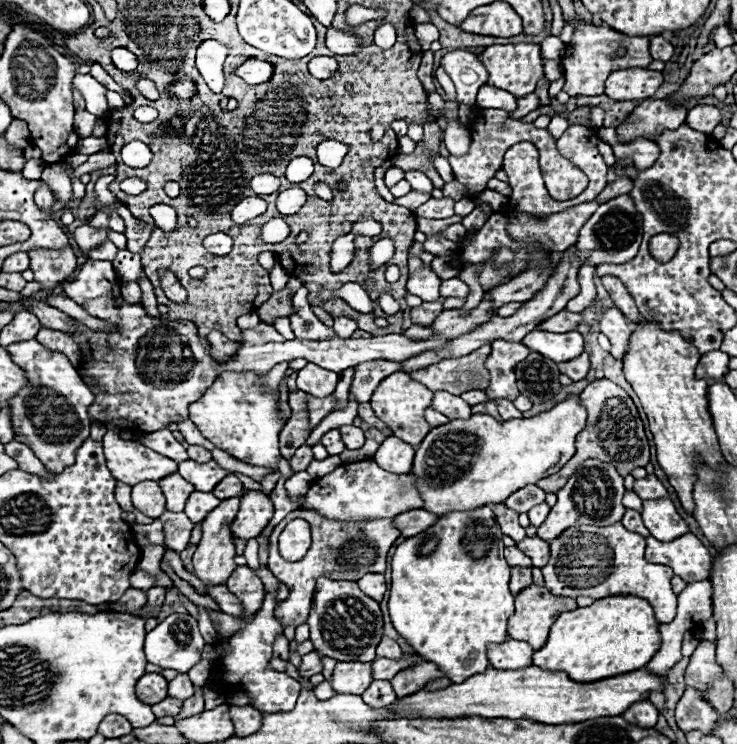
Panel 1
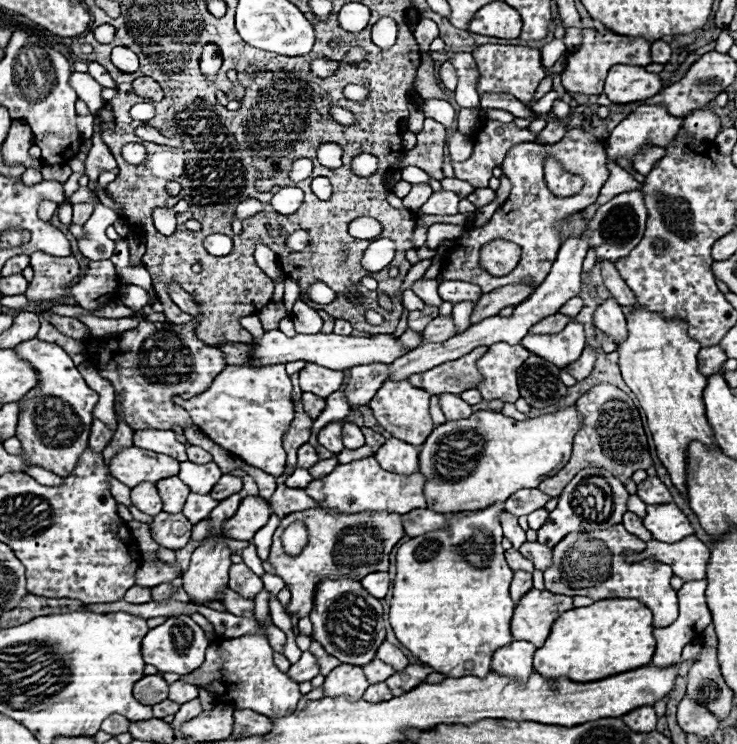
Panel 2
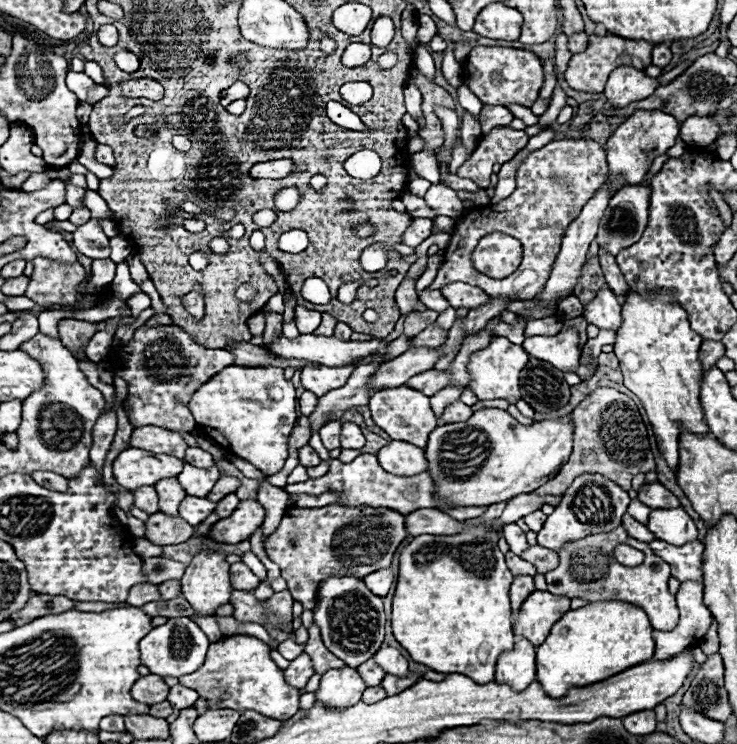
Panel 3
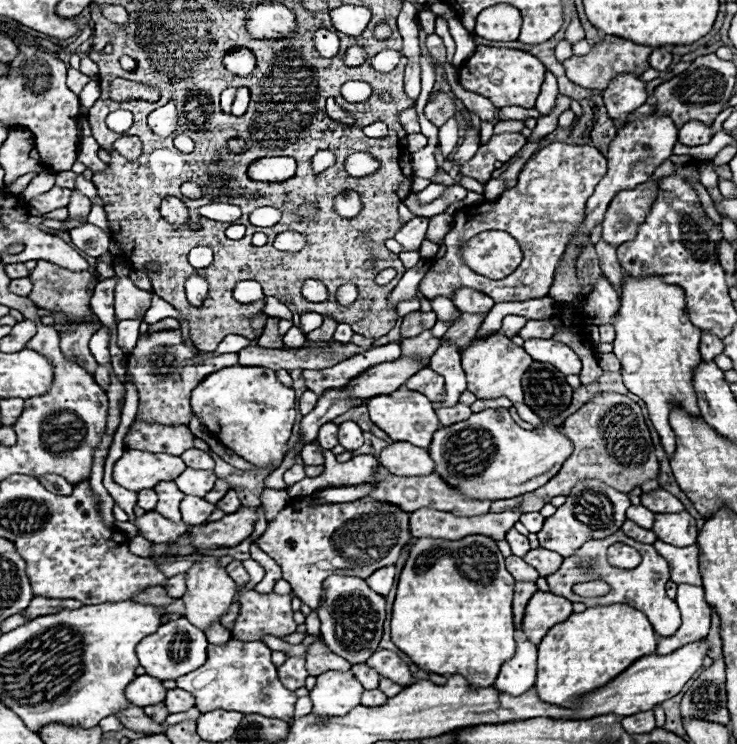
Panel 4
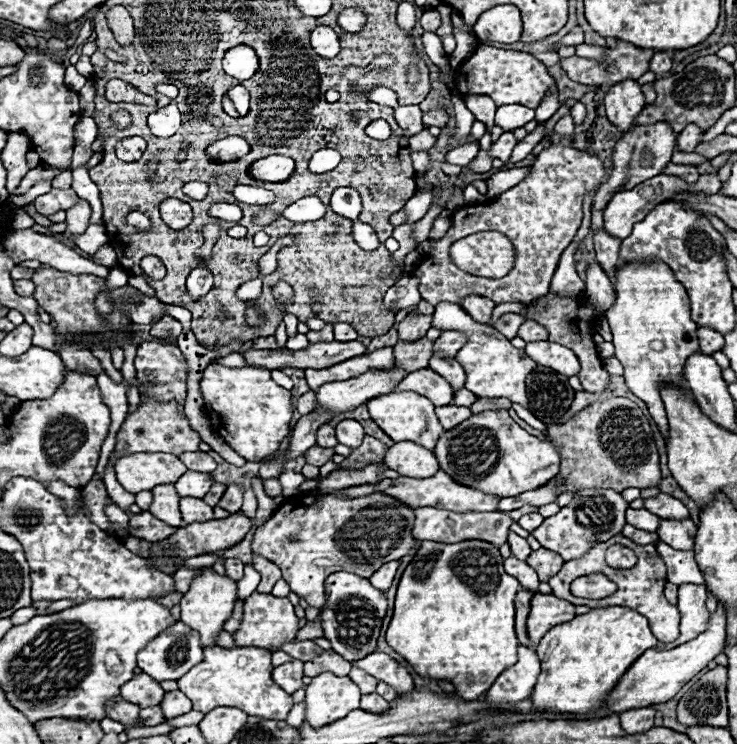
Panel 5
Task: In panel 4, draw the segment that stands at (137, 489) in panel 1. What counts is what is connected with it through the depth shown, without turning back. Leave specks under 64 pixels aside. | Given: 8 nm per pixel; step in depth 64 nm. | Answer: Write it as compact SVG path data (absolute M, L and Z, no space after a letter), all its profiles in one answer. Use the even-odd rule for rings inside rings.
M146 488L146 490L138 492L138 506L144 508L146 512L154 510L156 508L156 502L158 502L158 496L156 496L156 492L152 488Z

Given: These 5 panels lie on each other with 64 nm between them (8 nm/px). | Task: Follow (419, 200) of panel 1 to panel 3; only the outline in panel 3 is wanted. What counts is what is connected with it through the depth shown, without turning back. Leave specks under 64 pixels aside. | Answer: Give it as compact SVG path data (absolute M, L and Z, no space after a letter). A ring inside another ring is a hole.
M417 178L408 183L408 190L412 195L423 198L431 183L423 178Z

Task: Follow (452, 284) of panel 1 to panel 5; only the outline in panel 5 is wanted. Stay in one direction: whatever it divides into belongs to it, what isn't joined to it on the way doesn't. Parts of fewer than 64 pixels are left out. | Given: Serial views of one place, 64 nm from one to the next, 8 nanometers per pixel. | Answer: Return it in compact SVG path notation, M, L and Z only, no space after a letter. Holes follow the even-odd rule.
M474 294L464 296L462 302L460 302L460 306L462 306L476 322L482 322L482 324L486 324L486 322L490 320L490 314L492 314L492 310L494 310L494 304L496 304L496 302L492 302L490 298L474 296Z

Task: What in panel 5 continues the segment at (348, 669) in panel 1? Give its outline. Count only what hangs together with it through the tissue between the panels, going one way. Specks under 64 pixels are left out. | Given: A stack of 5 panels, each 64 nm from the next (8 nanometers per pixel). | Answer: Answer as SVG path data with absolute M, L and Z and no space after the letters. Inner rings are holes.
M322 672L306 686L306 720L320 728L360 708L360 688L348 676Z

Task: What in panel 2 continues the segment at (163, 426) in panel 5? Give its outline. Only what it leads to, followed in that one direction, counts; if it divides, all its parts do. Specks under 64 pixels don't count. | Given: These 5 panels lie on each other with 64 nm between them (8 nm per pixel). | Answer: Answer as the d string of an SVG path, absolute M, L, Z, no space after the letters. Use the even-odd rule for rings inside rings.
M136 430L134 444L138 444L138 448L172 456L180 462L186 460L186 446L176 440L176 434L172 430Z

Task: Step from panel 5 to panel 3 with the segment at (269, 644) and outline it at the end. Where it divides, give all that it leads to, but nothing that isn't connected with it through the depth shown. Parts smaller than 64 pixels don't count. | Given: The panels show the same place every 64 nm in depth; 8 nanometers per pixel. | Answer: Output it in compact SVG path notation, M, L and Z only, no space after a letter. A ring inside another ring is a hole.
M232 590L230 604L234 606L234 618L240 622L258 622L258 624L272 624L280 628L280 620L292 622L292 596L288 590L276 592L270 600L258 602L254 594Z

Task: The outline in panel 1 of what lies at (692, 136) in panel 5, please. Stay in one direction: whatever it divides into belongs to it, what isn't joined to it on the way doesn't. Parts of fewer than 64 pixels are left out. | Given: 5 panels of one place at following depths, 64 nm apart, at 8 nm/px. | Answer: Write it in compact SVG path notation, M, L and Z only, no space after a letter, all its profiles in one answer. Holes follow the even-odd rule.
M698 104L692 110L688 110L686 124L690 124L690 128L694 128L698 132L710 134L712 128L720 124L720 110L710 104Z

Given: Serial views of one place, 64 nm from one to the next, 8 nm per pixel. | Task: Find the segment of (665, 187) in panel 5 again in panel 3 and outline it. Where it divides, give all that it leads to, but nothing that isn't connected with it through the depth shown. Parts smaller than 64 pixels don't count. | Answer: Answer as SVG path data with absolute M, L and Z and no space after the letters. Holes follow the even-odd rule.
M626 186L616 192L598 224L596 242L612 256L636 244L648 222L648 188Z

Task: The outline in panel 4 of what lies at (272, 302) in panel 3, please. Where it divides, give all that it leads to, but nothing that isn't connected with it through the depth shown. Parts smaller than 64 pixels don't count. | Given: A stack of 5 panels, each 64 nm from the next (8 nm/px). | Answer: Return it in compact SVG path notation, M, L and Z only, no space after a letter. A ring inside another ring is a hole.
M269 297L266 299L266 306L264 308L265 314L272 317L278 317L279 319L293 319L293 314L287 306L267 306L267 300L279 300L275 297Z

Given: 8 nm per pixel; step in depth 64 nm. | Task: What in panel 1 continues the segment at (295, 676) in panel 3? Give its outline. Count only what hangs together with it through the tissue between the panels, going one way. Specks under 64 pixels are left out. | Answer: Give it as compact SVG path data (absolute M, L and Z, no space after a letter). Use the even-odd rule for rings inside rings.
M310 652L310 654L302 656L302 666L298 668L298 672L302 676L306 676L306 678L310 678L314 674L320 674L322 672L322 660L320 660L320 656L316 652Z

